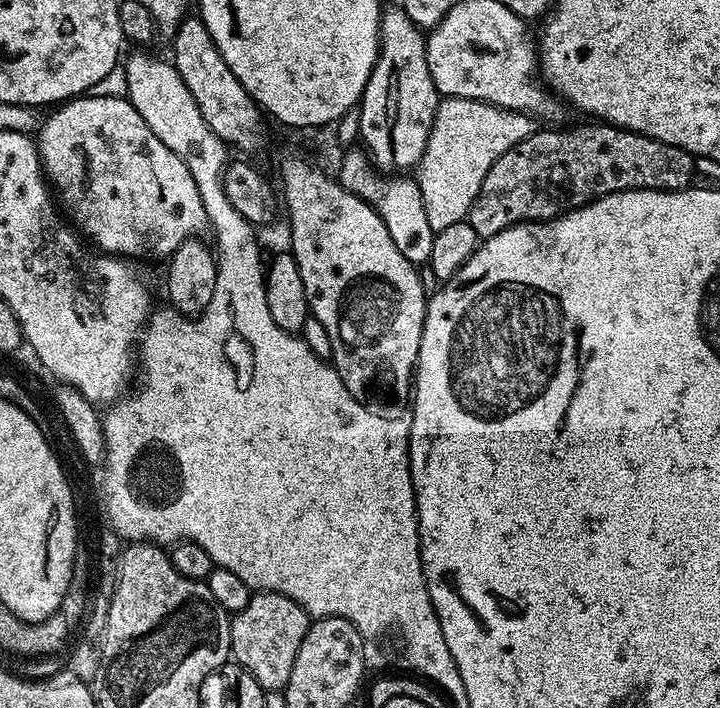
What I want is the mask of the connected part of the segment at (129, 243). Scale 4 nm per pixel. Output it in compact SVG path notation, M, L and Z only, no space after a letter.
M96 95L75 97L43 117L35 142L44 163L44 174L67 219L99 251L133 262L167 261L182 242L193 239L204 227L209 227L206 206L202 206L198 186L194 186L194 178L186 162L182 162L170 146L164 145L146 122L142 122L142 114L134 110L127 98L123 95Z

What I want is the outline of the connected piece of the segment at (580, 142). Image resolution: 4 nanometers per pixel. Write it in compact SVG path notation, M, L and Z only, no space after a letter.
M588 122L581 128L568 128L565 132L544 132L537 130L530 134L518 146L506 150L494 166L490 166L490 174L486 174L486 182L482 182L482 190L478 190L478 198L474 198L474 206L470 206L467 222L474 226L477 237L487 238L506 230L515 224L543 222L554 220L565 212L581 208L591 200L609 196L615 192L630 190L658 190L659 192L680 192L693 183L692 176L697 175L694 157L678 146L670 146L666 142L658 142L649 136L637 132L627 132L614 124Z

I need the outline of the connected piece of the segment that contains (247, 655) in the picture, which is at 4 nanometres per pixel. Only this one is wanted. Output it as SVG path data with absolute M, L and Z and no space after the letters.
M256 592L246 610L231 617L231 659L243 666L266 690L283 690L288 684L290 670L294 670L294 658L298 658L298 646L306 638L310 617L298 602L277 592Z

